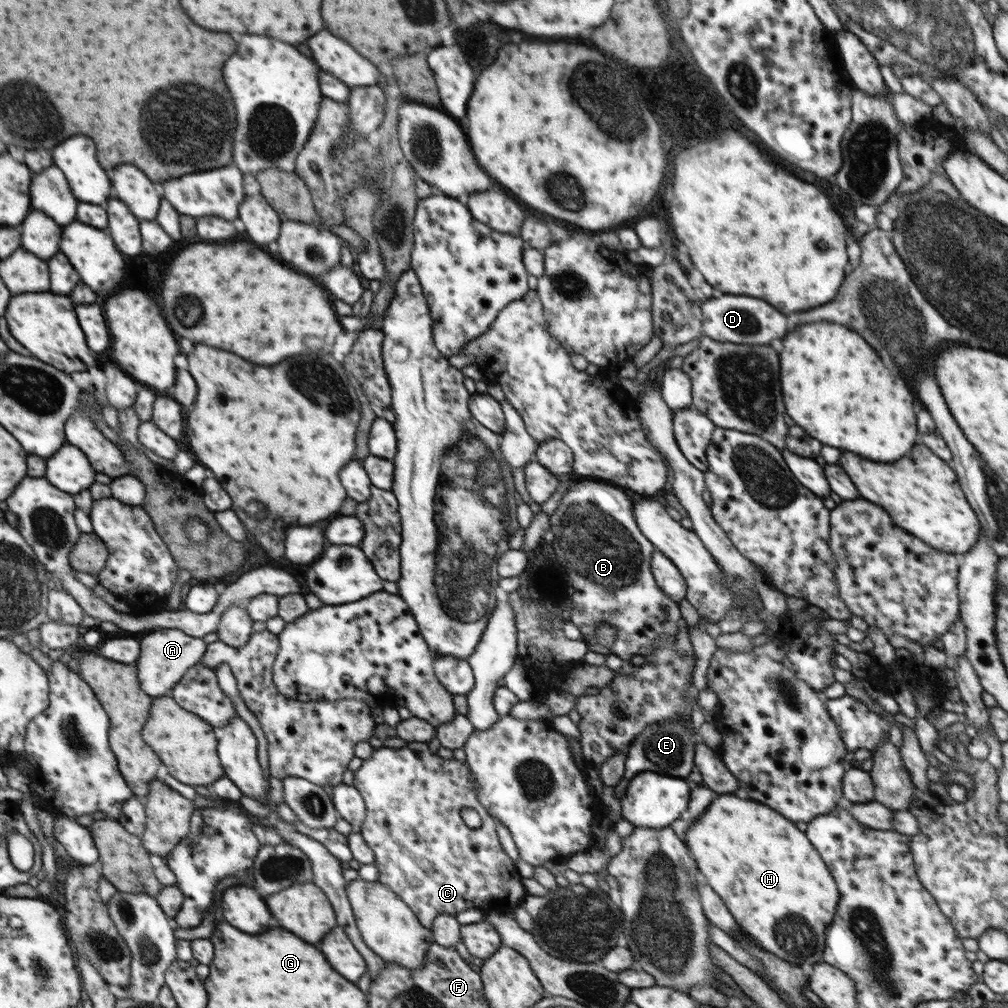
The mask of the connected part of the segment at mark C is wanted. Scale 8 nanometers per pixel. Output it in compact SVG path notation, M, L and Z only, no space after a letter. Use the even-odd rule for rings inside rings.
M410 742L406 746L401 748L389 748L382 747L374 749L372 756L368 760L364 760L360 769L354 774L354 785L359 793L363 796L365 808L366 808L366 819L358 831L364 842L374 852L374 862L380 873L380 878L377 882L380 882L383 886L386 886L391 892L396 893L411 909L416 918L420 921L422 926L431 929L433 926L434 919L439 914L458 914L463 910L479 908L484 913L496 911L499 913L510 914L514 912L516 908L520 907L520 902L527 896L527 892L522 884L522 877L518 873L515 865L515 861L504 852L500 841L498 841L498 834L496 834L496 822L494 818L491 818L486 810L478 802L473 785L469 778L469 769L466 768L462 762L458 760L444 760L437 754L430 751L429 744L424 742ZM462 808L474 809L482 818L482 825L477 829L470 829L462 820L461 812Z

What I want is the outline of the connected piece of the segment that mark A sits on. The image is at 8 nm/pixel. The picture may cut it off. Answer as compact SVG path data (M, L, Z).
M176 628L151 630L139 642L142 652L134 664L138 672L138 684L152 698L165 696L170 688L173 689L183 680L185 673L205 656L207 648L204 638L194 638Z

